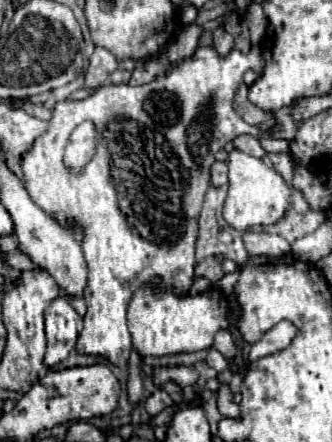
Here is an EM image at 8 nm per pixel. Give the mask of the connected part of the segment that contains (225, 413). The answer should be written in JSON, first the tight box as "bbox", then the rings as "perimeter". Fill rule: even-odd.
{"bbox":[218,385,240,419],"perimeter":[[[220,385],[218,389],[218,411],[222,413],[222,417],[240,419],[240,407],[234,403],[232,391],[228,385]]]}

